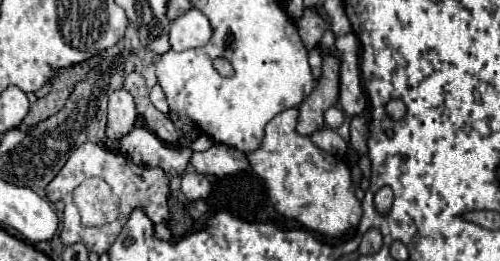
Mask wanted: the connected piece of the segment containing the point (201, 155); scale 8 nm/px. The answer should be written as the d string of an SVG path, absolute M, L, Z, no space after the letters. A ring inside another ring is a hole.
M215 143L211 145L207 151L193 151L191 161L193 169L197 173L203 175L217 175L217 177L225 177L225 175L233 175L239 171L245 171L249 167L249 161L245 157L245 153Z

